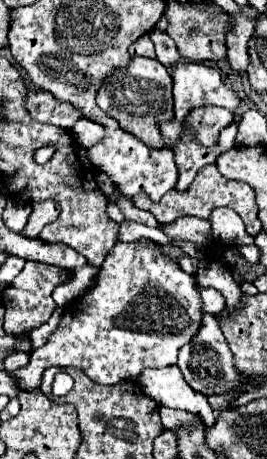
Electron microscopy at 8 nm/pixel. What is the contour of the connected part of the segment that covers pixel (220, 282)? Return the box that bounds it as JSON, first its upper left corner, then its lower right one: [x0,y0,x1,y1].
[194,259,245,322]

